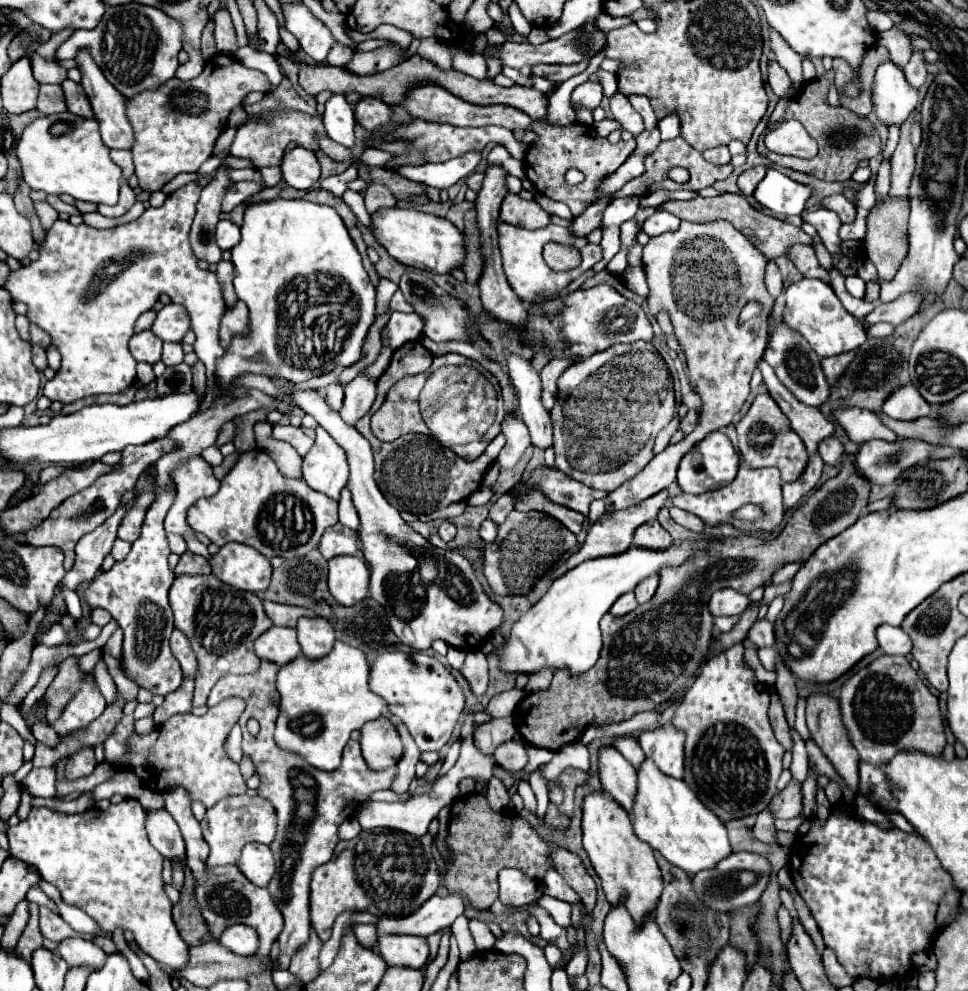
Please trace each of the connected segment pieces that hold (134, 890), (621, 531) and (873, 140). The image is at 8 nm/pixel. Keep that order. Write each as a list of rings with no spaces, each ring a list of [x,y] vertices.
[[[126,798],[120,804],[110,804],[110,808],[104,812],[90,808],[82,814],[62,814],[46,806],[32,808],[24,822],[8,828],[10,854],[18,860],[34,864],[40,870],[40,876],[58,888],[64,904],[82,908],[106,932],[112,932],[116,926],[132,930],[136,942],[146,954],[178,972],[188,964],[188,944],[182,940],[172,920],[172,902],[162,890],[162,856],[148,842],[144,816],[146,810],[134,798]]]
[[[662,490],[662,492],[658,492],[656,496],[650,496],[648,500],[640,502],[640,504],[636,504],[636,506],[632,506],[632,508],[618,510],[618,512],[610,514],[610,516],[606,516],[606,514],[600,516],[600,518],[592,524],[592,528],[590,528],[590,532],[588,532],[588,536],[586,536],[584,546],[582,546],[576,554],[572,554],[558,570],[554,570],[552,576],[556,578],[556,576],[564,574],[566,570],[578,566],[578,564],[584,562],[584,560],[592,560],[592,558],[600,558],[600,556],[610,556],[610,554],[620,554],[620,552],[628,550],[628,546],[632,544],[632,534],[634,534],[634,530],[636,530],[640,524],[654,520],[656,514],[658,514],[658,510],[664,506],[666,500],[668,500],[668,490]]]
[[[826,70],[820,78],[804,82],[798,96],[790,100],[788,112],[784,114],[786,120],[792,118],[792,120],[802,122],[806,132],[818,142],[818,154],[812,160],[802,160],[796,156],[784,156],[784,154],[772,152],[764,146],[764,136],[760,136],[760,140],[758,140],[760,142],[758,152],[778,166],[792,168],[792,170],[804,172],[808,176],[814,176],[818,180],[830,180],[830,182],[832,180],[838,180],[838,182],[850,180],[852,172],[856,170],[856,166],[862,158],[874,158],[876,154],[880,154],[882,140],[878,138],[876,128],[870,124],[870,120],[866,116],[858,116],[858,114],[850,112],[848,108],[828,104],[828,90],[830,90],[832,82],[834,82],[834,70]]]

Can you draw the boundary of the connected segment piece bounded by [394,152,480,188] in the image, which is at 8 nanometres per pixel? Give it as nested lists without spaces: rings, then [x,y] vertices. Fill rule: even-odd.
[[[466,152],[460,158],[452,158],[440,164],[422,164],[422,166],[400,166],[394,172],[412,180],[412,182],[424,182],[432,188],[450,188],[458,180],[470,176],[480,162],[480,152]]]

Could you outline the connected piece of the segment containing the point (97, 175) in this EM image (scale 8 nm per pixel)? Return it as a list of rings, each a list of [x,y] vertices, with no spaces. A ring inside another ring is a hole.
[[[72,112],[38,118],[26,126],[16,146],[16,156],[22,164],[24,182],[32,190],[56,196],[70,194],[76,200],[110,206],[118,200],[122,170],[114,160],[110,160],[110,150],[102,144],[98,122],[74,116]]]

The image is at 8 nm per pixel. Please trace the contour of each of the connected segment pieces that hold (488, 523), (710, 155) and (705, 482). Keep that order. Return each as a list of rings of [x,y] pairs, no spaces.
[[[486,518],[480,526],[480,538],[484,542],[492,542],[492,540],[496,540],[496,532],[498,532],[498,524],[492,524],[492,520]]]
[[[716,146],[716,148],[708,148],[704,152],[704,158],[712,164],[726,164],[730,162],[730,152],[728,152],[728,146]]]
[[[716,430],[716,432],[710,432],[704,440],[700,440],[696,446],[692,446],[682,456],[676,482],[678,482],[680,490],[686,492],[686,494],[706,494],[706,492],[712,492],[712,490],[720,490],[736,478],[738,462],[740,462],[740,456],[734,450],[730,438],[722,430]]]

